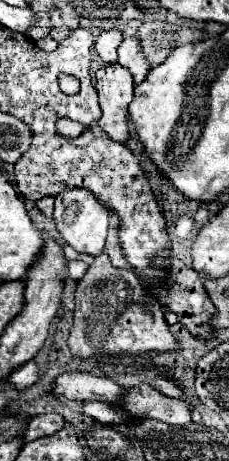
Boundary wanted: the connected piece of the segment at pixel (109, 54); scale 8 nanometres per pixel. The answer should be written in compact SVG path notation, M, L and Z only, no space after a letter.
M104 31L96 39L94 49L96 49L98 57L108 65L108 63L116 63L116 49L118 49L120 43L122 43L122 33L120 31Z

